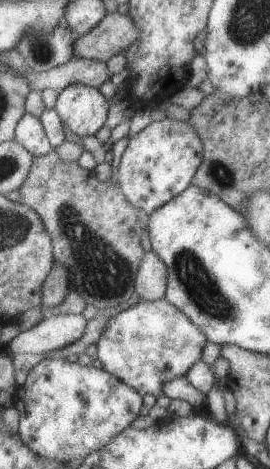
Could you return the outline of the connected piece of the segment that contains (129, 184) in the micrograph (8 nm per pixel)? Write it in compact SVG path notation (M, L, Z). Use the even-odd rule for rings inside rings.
M163 119L148 123L124 145L115 173L119 189L133 207L150 214L191 184L202 160L202 145L196 130L182 121Z

